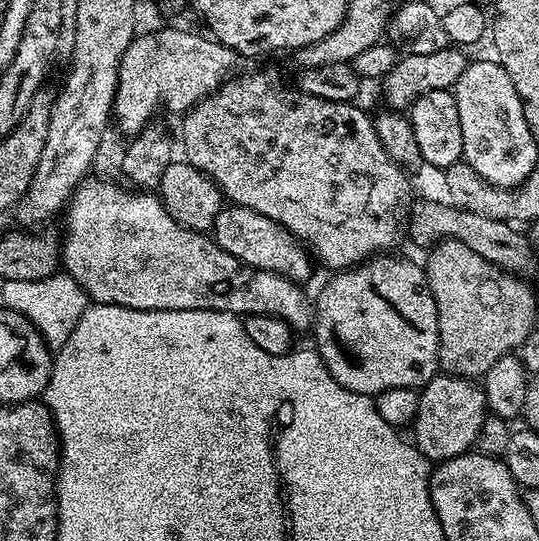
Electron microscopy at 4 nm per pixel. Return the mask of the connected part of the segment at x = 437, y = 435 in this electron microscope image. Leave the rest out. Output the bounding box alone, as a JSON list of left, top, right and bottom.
[412,373,488,459]

